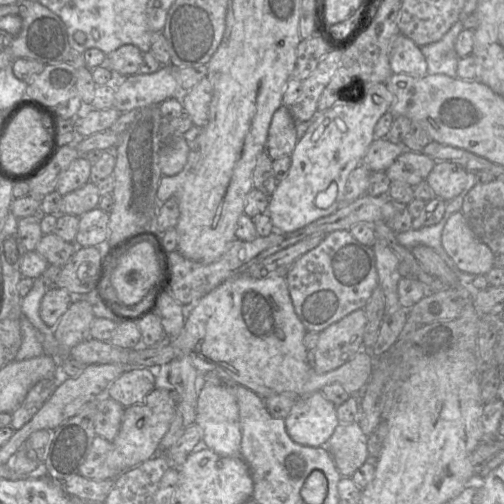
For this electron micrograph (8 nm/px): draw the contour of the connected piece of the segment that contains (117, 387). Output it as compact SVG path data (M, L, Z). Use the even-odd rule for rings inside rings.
M133 367L109 385L106 396L126 408L143 402L154 388L155 378L149 368Z

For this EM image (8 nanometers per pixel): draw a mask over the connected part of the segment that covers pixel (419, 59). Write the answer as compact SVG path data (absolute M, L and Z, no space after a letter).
M402 34L393 42L390 65L394 74L405 74L415 78L428 75L427 62L420 47Z

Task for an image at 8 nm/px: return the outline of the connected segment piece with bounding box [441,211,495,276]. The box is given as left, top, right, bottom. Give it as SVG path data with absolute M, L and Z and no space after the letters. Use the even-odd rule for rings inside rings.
M461 211L449 217L442 231L441 242L462 272L487 275L494 267L494 253L477 237Z

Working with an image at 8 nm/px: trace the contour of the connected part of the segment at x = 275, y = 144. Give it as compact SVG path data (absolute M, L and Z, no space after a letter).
M282 105L273 114L265 152L274 161L283 156L290 156L297 142L296 121L291 115L290 107Z

